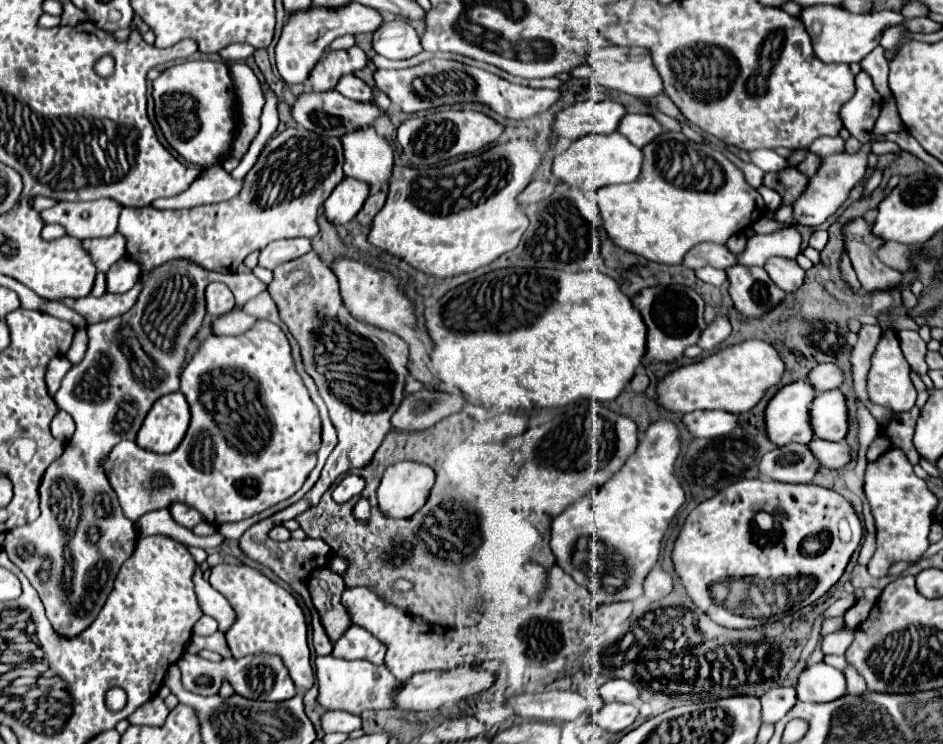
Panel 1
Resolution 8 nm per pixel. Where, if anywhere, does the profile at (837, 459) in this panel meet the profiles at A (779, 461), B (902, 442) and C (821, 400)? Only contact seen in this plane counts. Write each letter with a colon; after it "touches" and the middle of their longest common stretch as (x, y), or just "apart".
A: touches (813, 456)
B: apart
C: touches (827, 439)

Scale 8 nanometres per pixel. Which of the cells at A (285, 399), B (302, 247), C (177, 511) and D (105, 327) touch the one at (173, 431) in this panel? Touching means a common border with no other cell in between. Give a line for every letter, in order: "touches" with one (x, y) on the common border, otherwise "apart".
A: touches (183, 436)
B: apart
C: apart
D: touches (150, 409)

